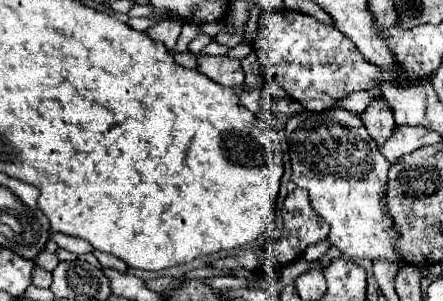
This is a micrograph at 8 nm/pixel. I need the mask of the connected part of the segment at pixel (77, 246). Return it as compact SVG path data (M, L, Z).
M51 233L51 241L55 241L57 247L67 249L67 251L77 253L77 255L81 255L81 253L91 253L91 251L93 251L93 247L91 247L87 241L77 239L77 237L67 237L67 235L59 235L59 233Z

